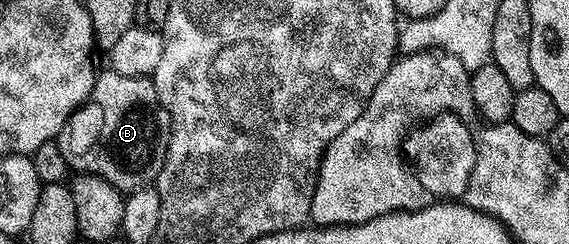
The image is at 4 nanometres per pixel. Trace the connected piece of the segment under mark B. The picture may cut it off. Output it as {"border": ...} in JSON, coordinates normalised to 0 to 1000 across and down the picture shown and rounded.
{"border":[[[185,291],[170,311],[153,414],[127,459],[109,520],[102,590],[121,697],[163,709],[223,799],[272,746],[285,701],[301,549],[302,480],[281,418],[267,316]]]}

